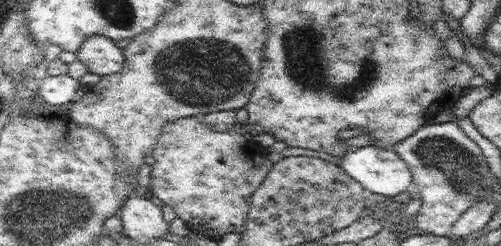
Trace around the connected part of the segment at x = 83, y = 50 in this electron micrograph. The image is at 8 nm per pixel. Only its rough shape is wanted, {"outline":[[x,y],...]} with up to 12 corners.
{"outline":[[98,34],[84,38],[75,53],[88,72],[119,72],[124,51]]}

